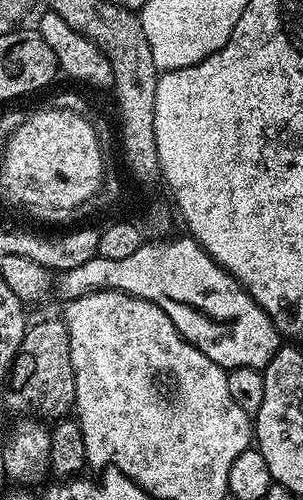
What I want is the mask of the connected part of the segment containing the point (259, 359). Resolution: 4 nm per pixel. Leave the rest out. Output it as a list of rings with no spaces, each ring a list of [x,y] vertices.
[[[168,238],[165,242],[145,241],[131,256],[125,256],[123,260],[106,260],[99,256],[81,264],[78,268],[61,273],[55,279],[55,293],[60,293],[64,300],[81,298],[92,294],[96,290],[117,290],[123,294],[129,294],[135,298],[141,298],[147,302],[158,304],[166,316],[178,328],[178,332],[194,348],[198,348],[214,364],[223,366],[225,370],[234,368],[254,368],[263,371],[266,364],[275,356],[282,345],[282,335],[274,328],[270,316],[260,305],[246,292],[246,288],[234,276],[230,276],[210,255],[196,243],[195,238]]]

